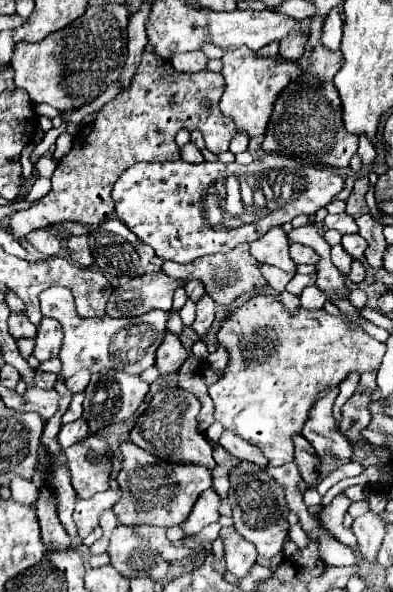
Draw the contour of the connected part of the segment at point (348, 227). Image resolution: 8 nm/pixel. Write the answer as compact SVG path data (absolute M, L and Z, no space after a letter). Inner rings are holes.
M327 214L325 226L333 228L341 234L355 234L359 230L357 224L355 224L355 218L349 216L349 214Z

